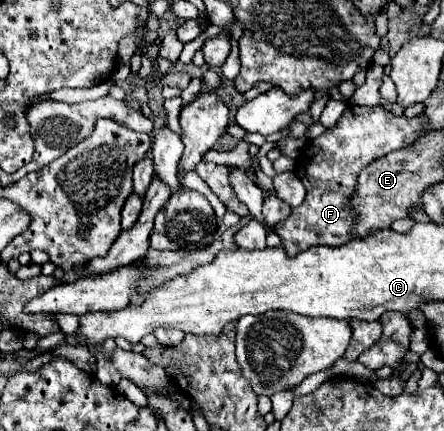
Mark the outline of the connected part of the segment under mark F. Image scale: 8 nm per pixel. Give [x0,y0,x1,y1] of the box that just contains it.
[275,105,425,255]

